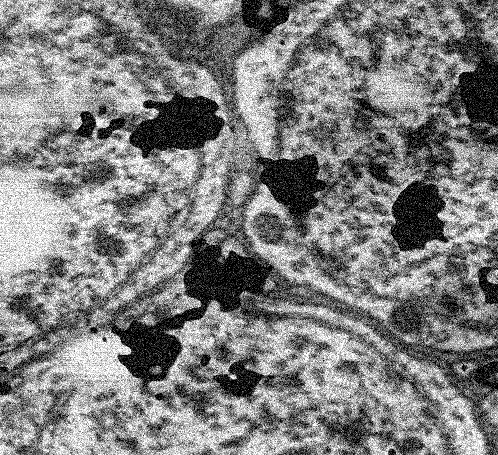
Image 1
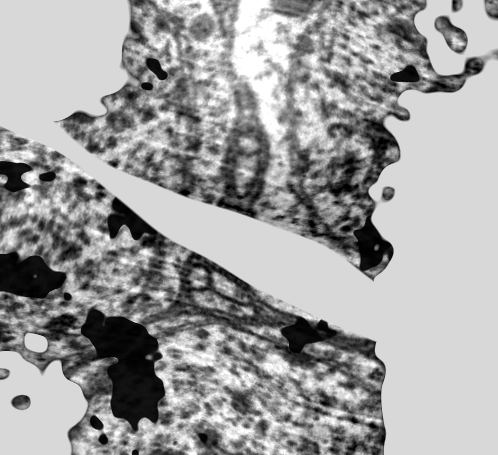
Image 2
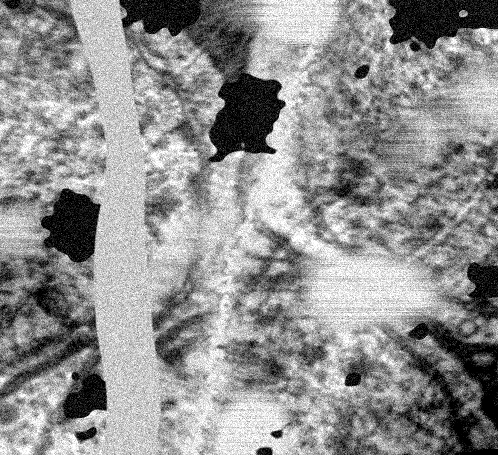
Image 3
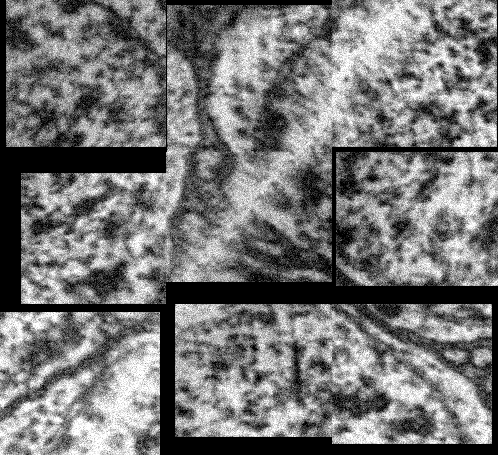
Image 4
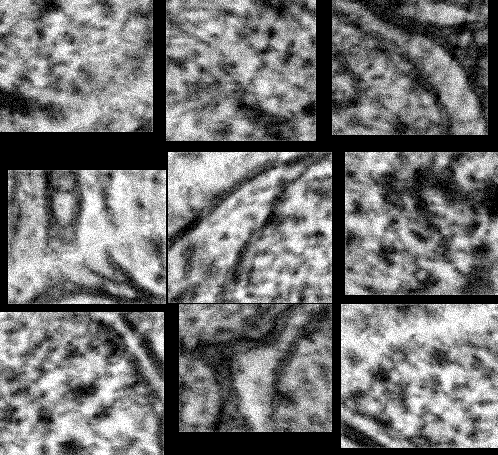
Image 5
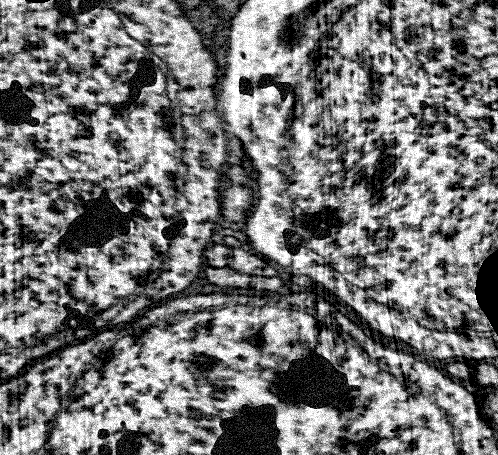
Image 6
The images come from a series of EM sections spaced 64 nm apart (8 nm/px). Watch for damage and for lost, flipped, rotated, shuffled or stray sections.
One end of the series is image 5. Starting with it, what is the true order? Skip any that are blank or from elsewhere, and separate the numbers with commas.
5, 1, 4, 6, 3, 2

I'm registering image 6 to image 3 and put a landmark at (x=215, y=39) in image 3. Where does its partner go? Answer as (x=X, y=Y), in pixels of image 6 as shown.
(x=201, y=9)

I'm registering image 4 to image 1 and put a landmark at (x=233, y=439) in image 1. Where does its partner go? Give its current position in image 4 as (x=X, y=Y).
(x=247, y=400)

